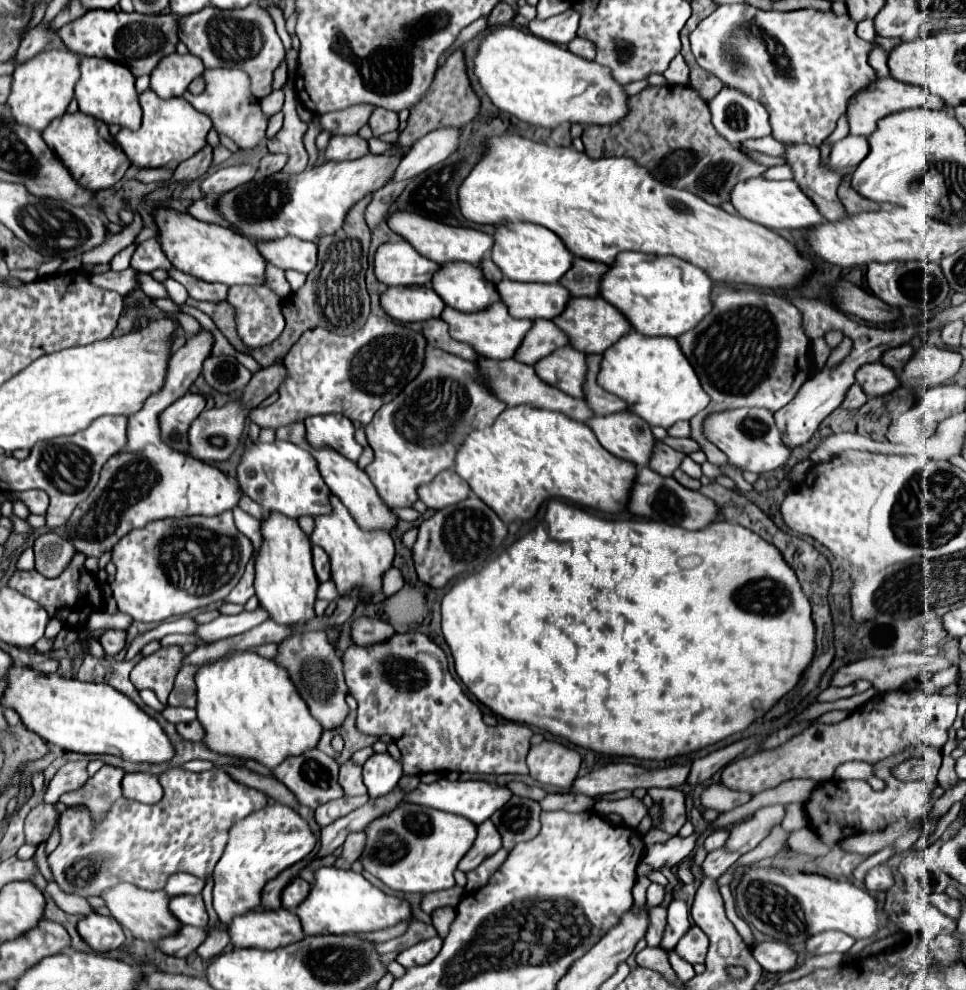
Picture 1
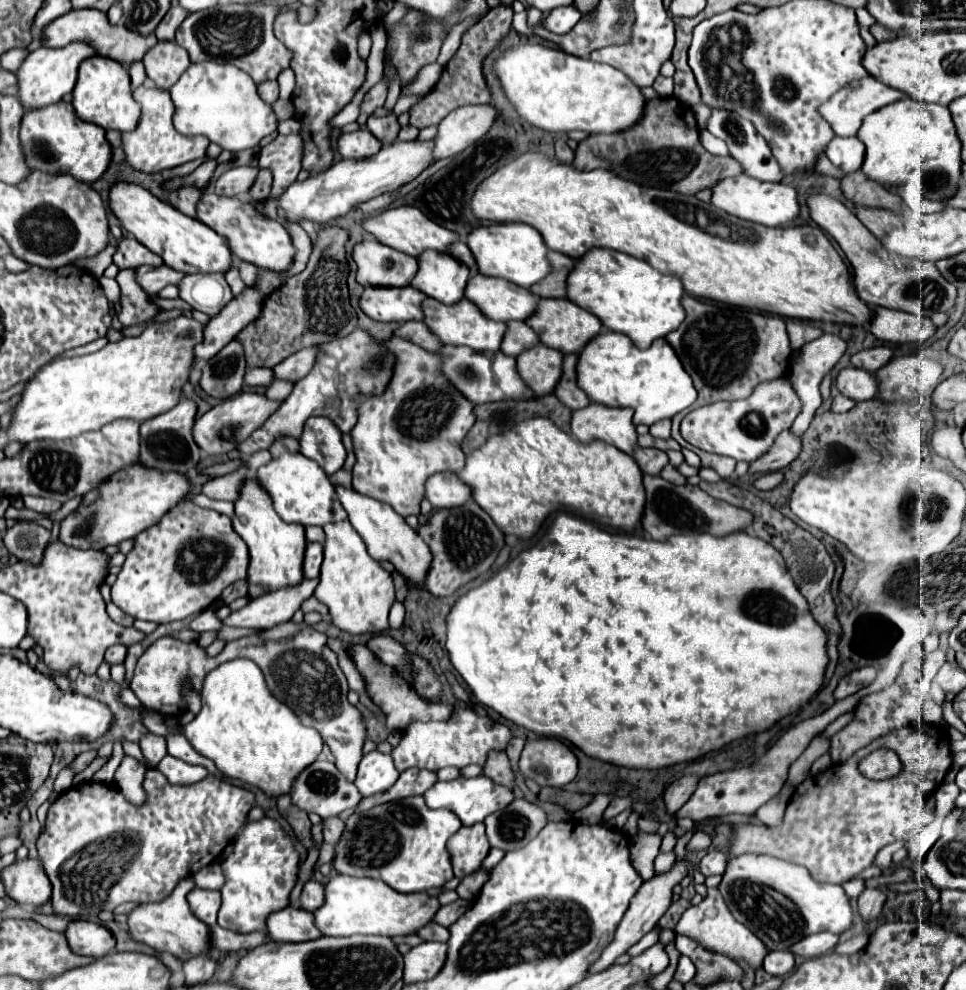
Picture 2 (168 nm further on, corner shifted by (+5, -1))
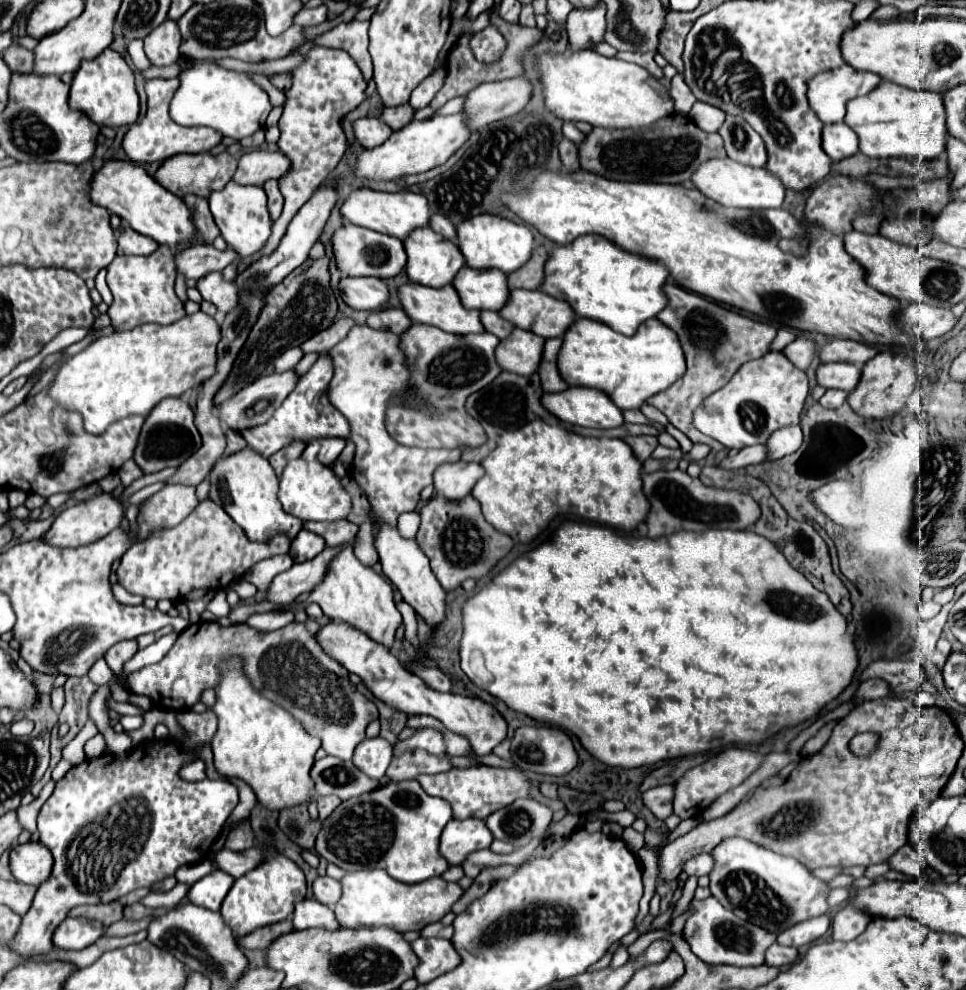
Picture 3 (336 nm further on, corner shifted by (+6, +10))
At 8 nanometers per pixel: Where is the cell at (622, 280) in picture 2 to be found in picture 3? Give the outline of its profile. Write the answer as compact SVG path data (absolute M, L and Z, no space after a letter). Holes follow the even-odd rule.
M587 234L551 250L541 292L565 300L577 316L593 318L619 334L633 336L641 322L655 318L665 308L667 298L661 288L667 276L659 262L629 254L601 236Z

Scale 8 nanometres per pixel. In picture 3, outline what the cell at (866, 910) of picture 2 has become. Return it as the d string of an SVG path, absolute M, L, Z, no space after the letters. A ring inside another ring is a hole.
M845 906L833 918L833 924L831 924L833 940L853 940L853 938L857 938L867 928L869 920L871 918L863 910L855 910L853 906Z

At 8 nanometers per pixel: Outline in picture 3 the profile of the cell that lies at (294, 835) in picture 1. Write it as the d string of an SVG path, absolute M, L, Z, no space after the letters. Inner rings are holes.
M265 848L265 856L267 860L261 866L235 880L233 888L223 900L221 916L225 924L233 928L235 936L245 936L245 932L253 932L257 926L263 928L265 924L275 924L289 918L293 914L293 904L307 896L303 870L295 862L277 854L273 848Z

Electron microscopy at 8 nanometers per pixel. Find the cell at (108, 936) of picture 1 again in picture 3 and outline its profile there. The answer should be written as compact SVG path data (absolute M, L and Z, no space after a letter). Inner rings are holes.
M65 918L53 932L53 946L61 950L81 950L103 936L103 926L89 918Z

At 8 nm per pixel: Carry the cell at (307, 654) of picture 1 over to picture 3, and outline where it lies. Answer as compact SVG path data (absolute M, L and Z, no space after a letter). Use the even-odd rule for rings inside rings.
M217 622L191 624L179 634L173 648L167 652L167 656L161 662L143 666L141 670L131 672L127 676L127 682L131 684L133 692L149 696L153 706L179 712L185 706L191 708L195 702L199 702L201 694L207 688L217 688L219 684L217 664L233 656L239 656L243 660L243 668L247 670L247 676L253 688L257 688L257 692L261 692L261 696L265 696L267 700L273 700L277 706L285 708L297 722L303 724L305 732L309 732L311 736L317 736L321 740L321 748L329 756L351 760L355 746L361 740L365 740L367 724L371 720L377 720L379 716L377 706L371 700L367 700L361 692L357 692L357 688L349 682L349 672L323 652L317 640L307 632L305 624L297 624L297 622L291 622L285 628L279 628L275 632L259 632L247 624L231 624L231 626L219 626Z

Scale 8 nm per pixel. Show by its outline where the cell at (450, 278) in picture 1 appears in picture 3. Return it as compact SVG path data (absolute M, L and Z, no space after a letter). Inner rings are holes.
M415 228L403 242L405 254L407 254L407 276L411 282L425 284L431 288L441 288L445 284L453 282L453 276L465 266L463 254L459 252L457 244L445 240L443 236L437 236L431 228Z

